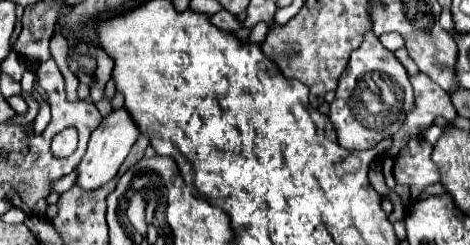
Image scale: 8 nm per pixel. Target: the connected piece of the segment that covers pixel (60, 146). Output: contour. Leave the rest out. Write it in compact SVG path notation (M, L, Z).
M66 128L52 138L50 152L54 158L68 158L70 154L74 154L76 146L78 146L78 132L74 128Z

